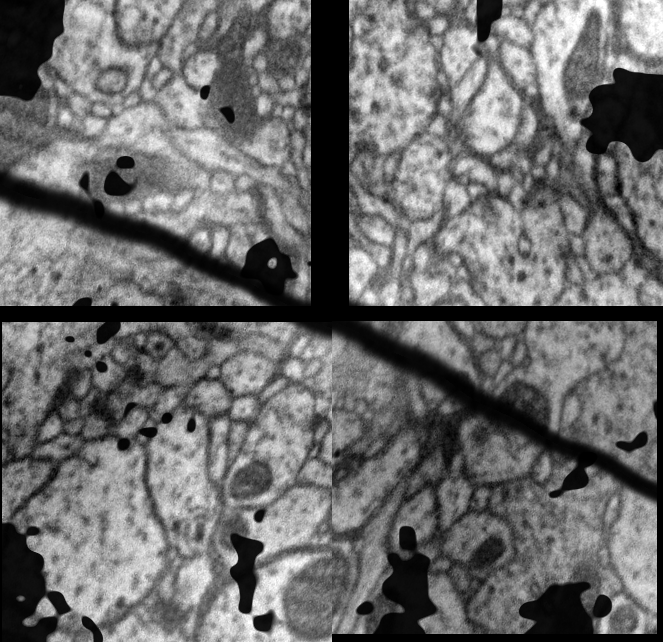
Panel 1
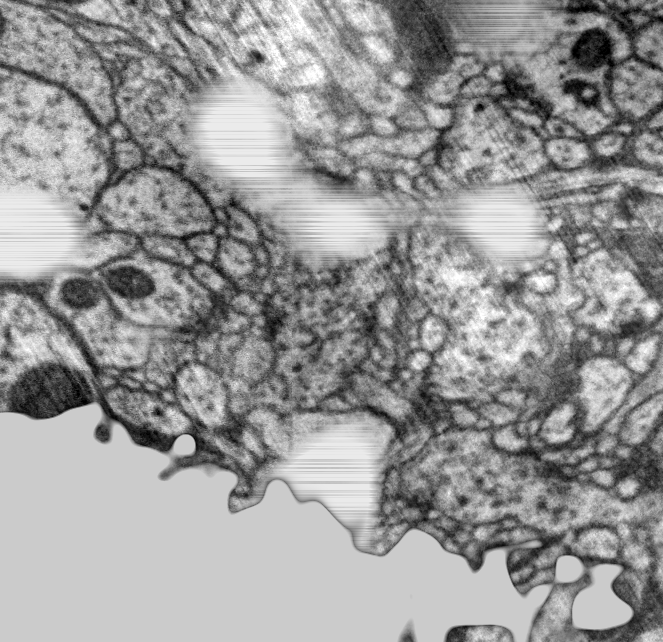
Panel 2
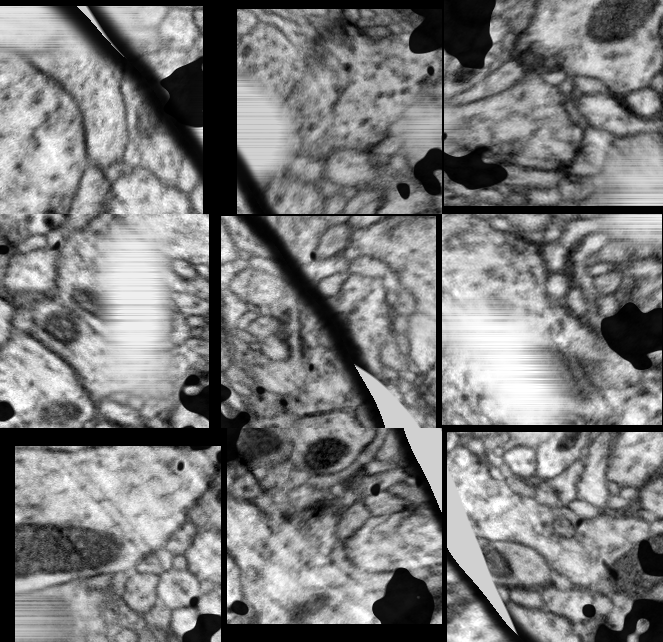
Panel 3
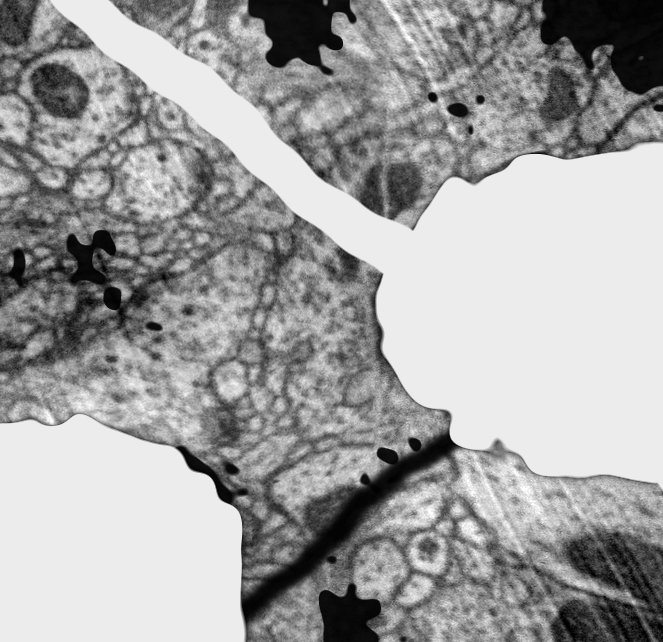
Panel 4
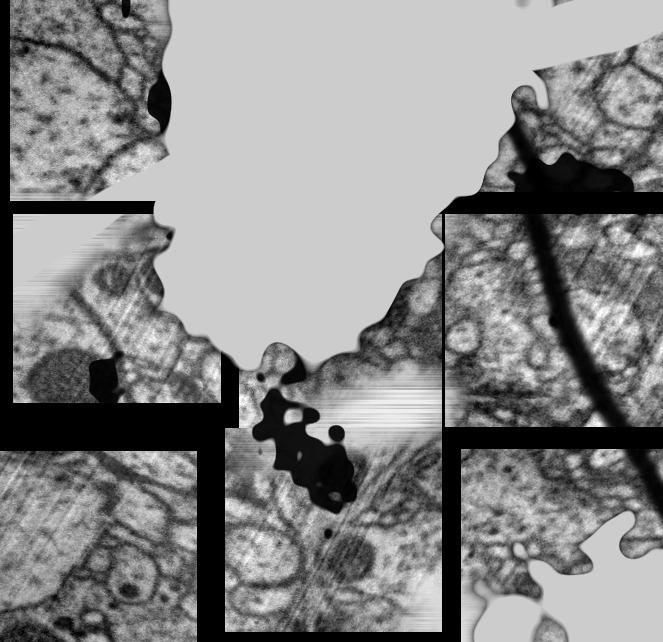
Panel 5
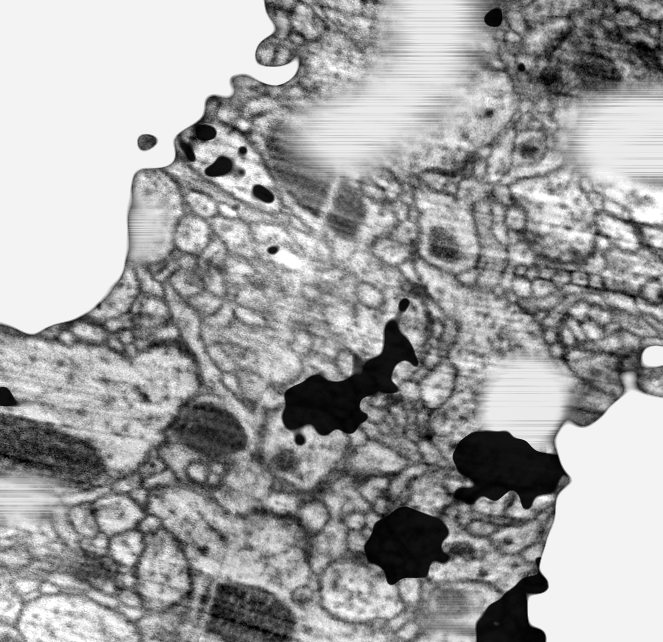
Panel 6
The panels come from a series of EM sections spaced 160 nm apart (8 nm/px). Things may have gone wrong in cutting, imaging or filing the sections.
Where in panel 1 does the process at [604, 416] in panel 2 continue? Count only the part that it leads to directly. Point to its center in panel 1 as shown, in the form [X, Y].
[462, 44]

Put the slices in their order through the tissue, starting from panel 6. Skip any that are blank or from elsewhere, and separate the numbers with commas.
6, 3, 4, 2, 5, 1

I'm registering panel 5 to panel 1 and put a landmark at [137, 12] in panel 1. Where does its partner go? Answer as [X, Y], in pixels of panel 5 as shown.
[599, 85]

